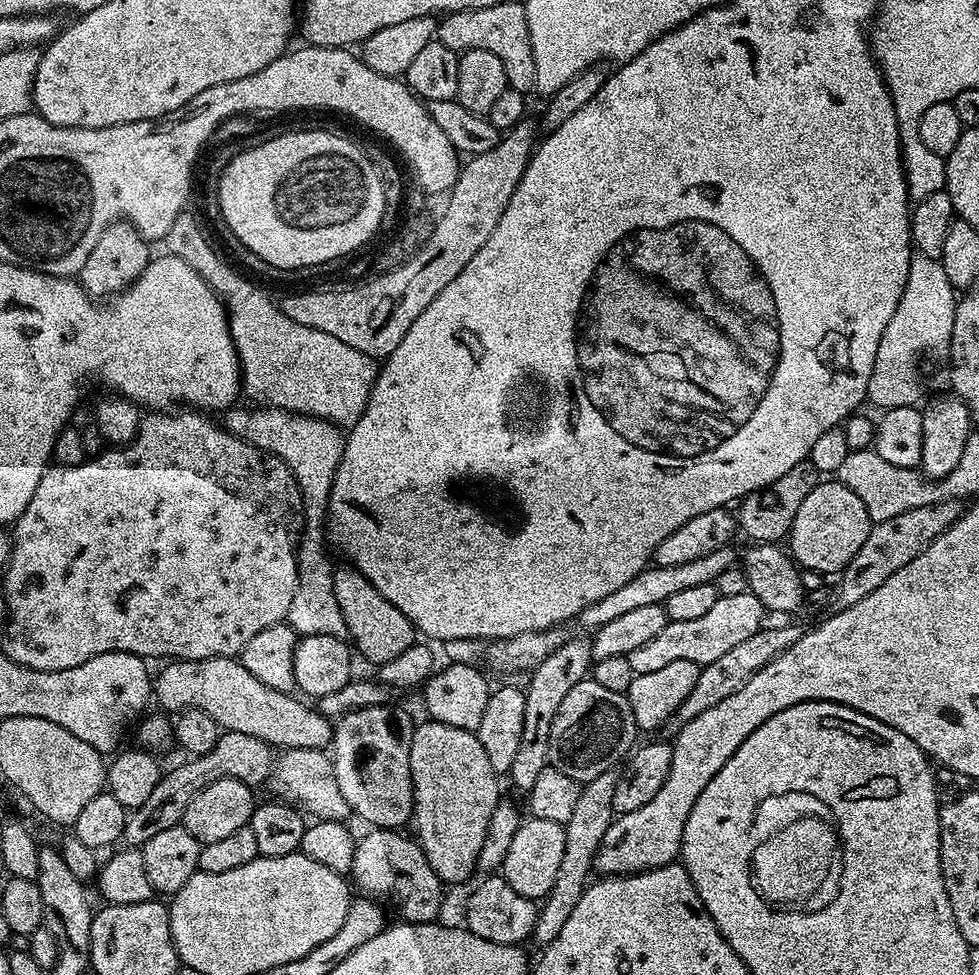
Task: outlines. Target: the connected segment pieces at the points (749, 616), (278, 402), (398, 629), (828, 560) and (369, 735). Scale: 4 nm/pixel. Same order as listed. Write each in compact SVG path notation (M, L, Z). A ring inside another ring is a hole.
M750 591L742 594L734 594L734 598L721 596L716 599L714 606L710 606L707 614L693 618L691 622L678 622L669 620L662 631L650 642L637 646L630 650L627 656L630 662L630 670L634 674L650 674L653 670L663 670L669 662L694 662L698 665L706 665L722 658L722 654L728 653L738 642L746 642L750 634L757 632L765 623L766 611L762 602Z
M182 214L164 236L167 255L182 258L216 291L228 310L228 325L236 353L240 359L242 392L261 405L282 408L302 416L317 416L337 426L351 426L366 410L376 381L375 359L354 346L294 322L282 314L279 303L239 276L204 237L200 224L189 214ZM345 424L345 425L344 425Z
M350 566L337 567L332 577L334 598L338 598L338 610L342 610L342 618L348 627L347 639L354 645L355 651L359 655L361 652L373 666L391 662L417 643L418 633L410 618L406 618L406 614L402 614L394 602L386 602L386 598L382 598L382 594L378 594L374 585L368 583L360 572Z
M828 478L810 490L798 514L794 514L792 529L786 537L786 548L801 569L839 574L844 571L850 558L858 554L872 526L870 514L866 514L866 506L858 499L858 494L840 483L839 479Z
M391 703L355 708L335 721L332 730L330 755L334 774L338 778L338 790L346 798L349 809L356 812L372 828L403 829L412 819L412 779L410 778L410 742L414 719L404 708L391 708Z

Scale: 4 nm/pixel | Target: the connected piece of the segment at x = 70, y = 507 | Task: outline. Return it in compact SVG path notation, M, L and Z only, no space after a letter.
M152 410L147 413L140 421L140 433L129 444L123 445L122 450L104 450L99 455L93 455L85 459L83 464L78 466L62 466L56 464L48 467L42 474L38 482L38 490L34 490L34 498L30 498L30 506L26 506L23 514L17 518L14 527L11 529L12 553L8 569L2 573L4 588L2 594L8 603L8 622L3 625L4 644L2 651L14 662L18 662L27 668L42 670L43 672L57 672L58 670L70 670L82 666L82 662L90 662L90 658L98 658L98 654L107 652L129 652L135 656L153 658L152 656L168 656L164 658L175 658L178 660L205 660L206 658L218 658L219 656L239 657L240 652L254 638L254 634L266 630L266 626L274 626L281 623L287 617L290 610L290 602L294 602L294 590L298 586L298 570L296 569L296 547L300 544L300 533L304 530L306 523L304 519L304 499L300 493L298 482L294 474L276 456L271 456L268 452L263 452L255 444L249 444L247 440L239 440L233 432L227 428L216 424L211 415L205 414L200 410Z

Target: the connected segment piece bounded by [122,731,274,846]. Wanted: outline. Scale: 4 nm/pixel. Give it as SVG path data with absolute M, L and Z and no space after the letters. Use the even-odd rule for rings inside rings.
M221 731L208 753L193 755L185 764L172 768L161 775L158 786L154 786L154 794L142 802L142 806L131 809L124 823L123 843L128 846L143 846L155 838L161 830L170 830L183 821L186 806L190 806L190 798L198 790L206 790L210 782L218 782L222 778L234 778L249 786L263 785L272 773L274 749L271 744L258 738L250 738L250 734Z

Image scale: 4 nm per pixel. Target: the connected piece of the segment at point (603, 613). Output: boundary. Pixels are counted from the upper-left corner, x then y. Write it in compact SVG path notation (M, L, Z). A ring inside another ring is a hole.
M729 546L710 550L710 554L702 554L702 558L694 558L694 562L681 562L678 566L649 566L634 574L630 582L623 584L619 590L613 590L611 594L606 594L606 598L594 602L594 606L586 606L578 617L578 624L588 628L584 630L595 630L606 626L614 618L619 618L621 614L633 612L642 606L654 606L655 604L664 604L670 598L670 594L678 594L681 590L686 590L693 586L702 586L715 582L718 574L722 570L730 570L737 563L738 552L735 547Z

